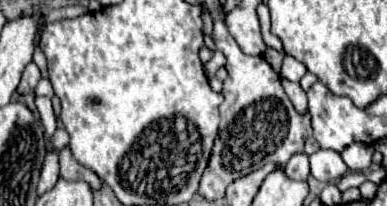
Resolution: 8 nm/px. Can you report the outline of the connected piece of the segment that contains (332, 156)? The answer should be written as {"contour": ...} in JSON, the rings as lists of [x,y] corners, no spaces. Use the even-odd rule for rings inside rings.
{"contour":[[[316,151],[314,155],[310,155],[310,171],[318,181],[334,181],[334,179],[342,179],[348,171],[346,163],[342,161],[340,153],[336,151]]]}

